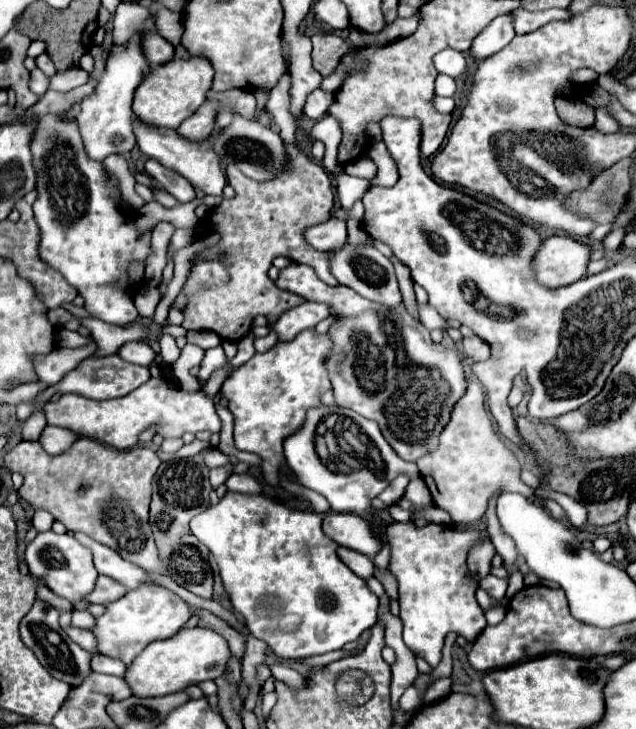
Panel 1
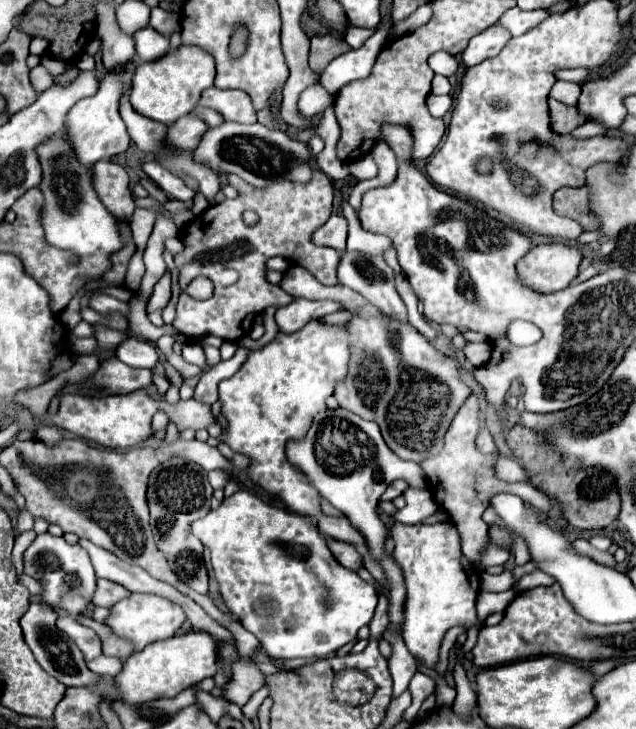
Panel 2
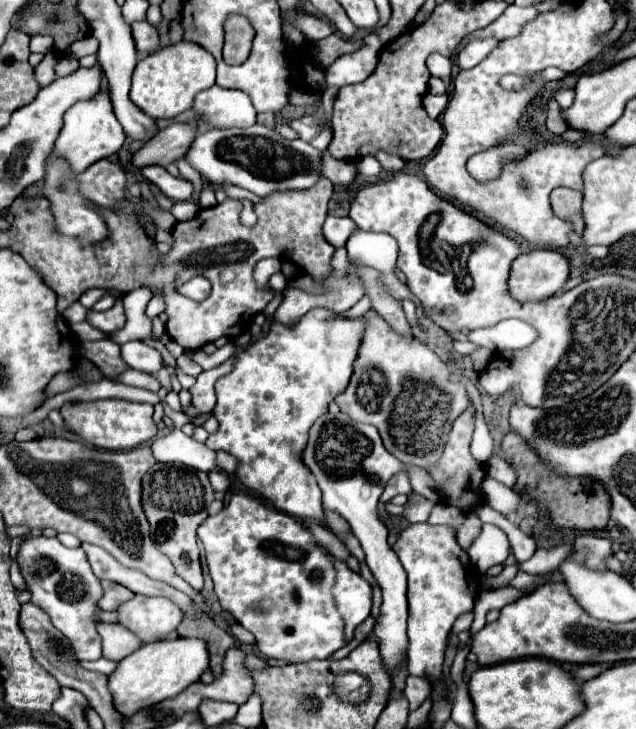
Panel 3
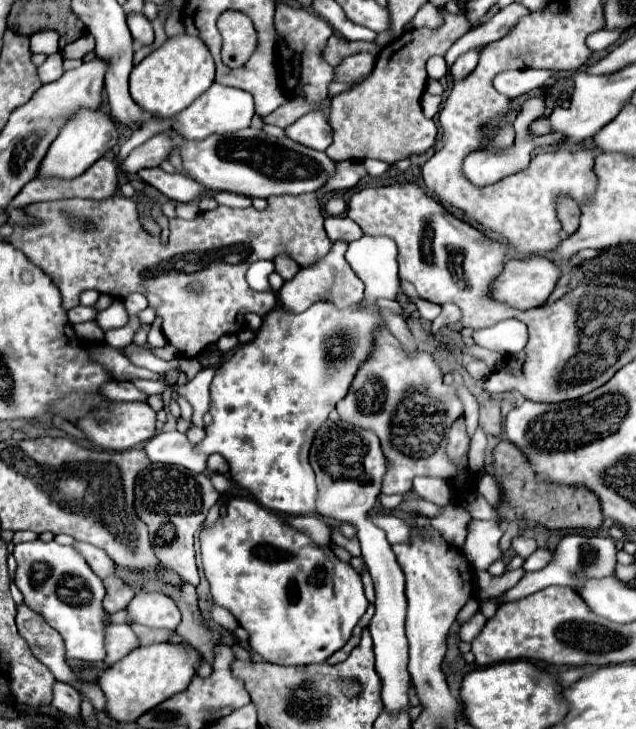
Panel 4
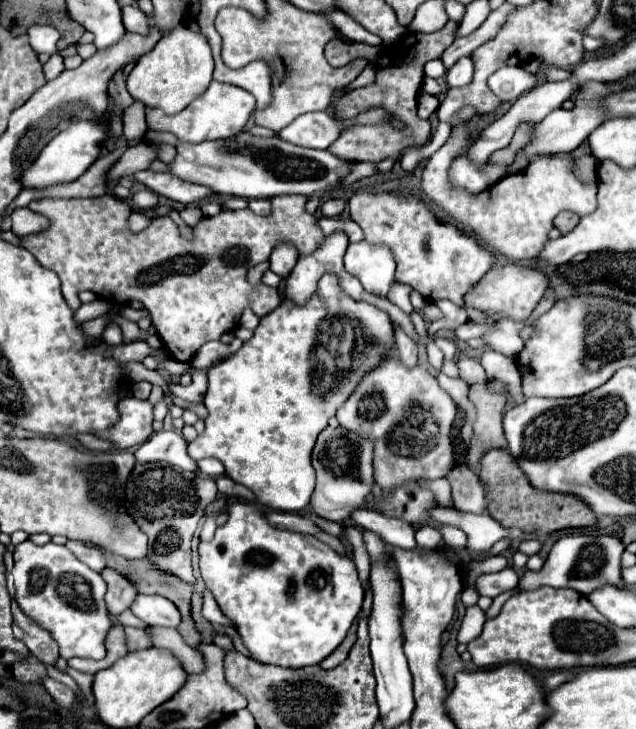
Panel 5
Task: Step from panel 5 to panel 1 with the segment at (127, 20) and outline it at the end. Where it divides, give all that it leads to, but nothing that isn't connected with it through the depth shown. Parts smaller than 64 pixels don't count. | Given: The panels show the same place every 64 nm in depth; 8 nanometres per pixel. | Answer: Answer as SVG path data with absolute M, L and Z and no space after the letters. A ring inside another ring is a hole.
M146 32L140 38L140 46L142 46L142 52L150 66L154 66L154 64L160 66L174 58L174 46L156 32Z

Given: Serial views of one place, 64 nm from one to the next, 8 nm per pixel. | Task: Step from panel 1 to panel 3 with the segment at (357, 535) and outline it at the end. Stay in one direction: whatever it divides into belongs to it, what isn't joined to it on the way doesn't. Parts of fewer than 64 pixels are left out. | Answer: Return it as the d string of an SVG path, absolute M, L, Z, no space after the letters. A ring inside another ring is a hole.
M312 308L294 326L270 320L268 332L238 352L232 372L218 378L214 384L218 398L214 406L218 430L208 436L206 446L214 452L224 450L232 454L238 460L234 476L280 512L324 522L324 510L320 508L320 488L312 472L302 462L302 452L306 448L312 424L326 414L328 404L346 390L354 362L358 358L364 328L366 324L362 318L348 318L328 308Z

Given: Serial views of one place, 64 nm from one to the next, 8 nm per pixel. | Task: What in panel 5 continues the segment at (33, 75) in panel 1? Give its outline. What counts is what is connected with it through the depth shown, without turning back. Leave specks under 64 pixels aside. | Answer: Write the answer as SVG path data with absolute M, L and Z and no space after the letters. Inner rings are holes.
M52 54L50 60L44 64L44 76L46 80L52 80L56 76L60 76L64 70L64 64L62 64L62 56L60 54Z

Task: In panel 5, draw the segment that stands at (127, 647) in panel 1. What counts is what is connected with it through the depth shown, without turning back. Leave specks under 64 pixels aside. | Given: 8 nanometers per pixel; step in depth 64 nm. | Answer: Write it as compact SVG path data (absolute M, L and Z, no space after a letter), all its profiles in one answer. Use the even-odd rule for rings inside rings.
M138 594L130 606L132 614L146 622L146 626L168 626L176 628L180 624L178 608L164 596Z

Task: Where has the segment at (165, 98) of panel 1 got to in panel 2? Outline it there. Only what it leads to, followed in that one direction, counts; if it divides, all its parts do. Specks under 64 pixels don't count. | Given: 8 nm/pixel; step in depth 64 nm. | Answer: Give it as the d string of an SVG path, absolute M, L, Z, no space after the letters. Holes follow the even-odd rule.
M180 46L152 62L142 62L136 66L132 76L130 104L136 108L136 112L170 126L198 104L200 92L214 84L214 76L216 66L208 52L192 46Z

